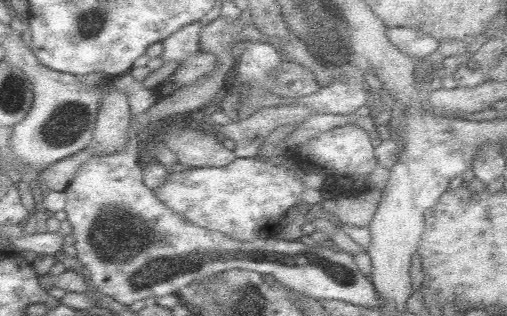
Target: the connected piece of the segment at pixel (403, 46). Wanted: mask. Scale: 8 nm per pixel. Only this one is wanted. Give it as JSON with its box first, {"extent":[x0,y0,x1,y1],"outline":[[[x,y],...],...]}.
{"extent":[387,27,440,60],"outline":[[[407,27],[387,28],[387,38],[399,51],[417,60],[425,60],[431,53],[436,53],[440,43],[431,35],[425,35],[417,29],[407,29]]]}

